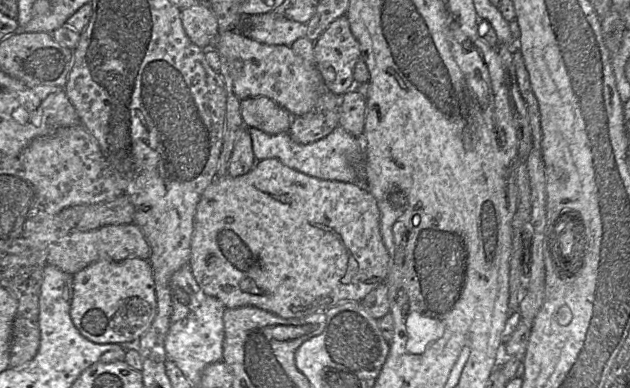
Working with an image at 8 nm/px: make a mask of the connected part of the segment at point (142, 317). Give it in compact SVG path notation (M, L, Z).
M129 257L121 261L101 258L73 275L72 321L92 342L136 343L157 313L157 299L149 260Z

